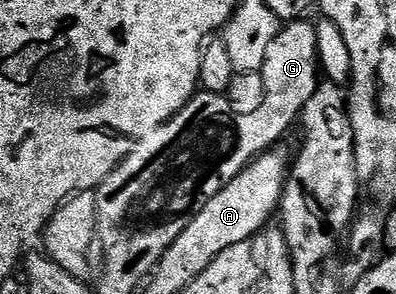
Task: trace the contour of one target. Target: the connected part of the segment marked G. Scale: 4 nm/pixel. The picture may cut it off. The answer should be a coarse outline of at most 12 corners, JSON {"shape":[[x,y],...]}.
{"shape":[[289,21],[267,45],[263,105],[237,116],[231,182],[296,124],[319,82],[317,28]]}

